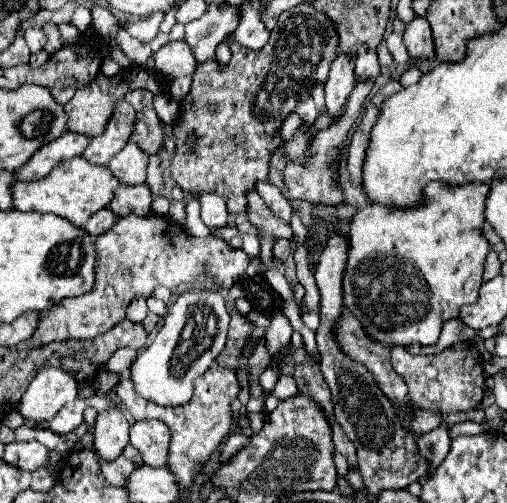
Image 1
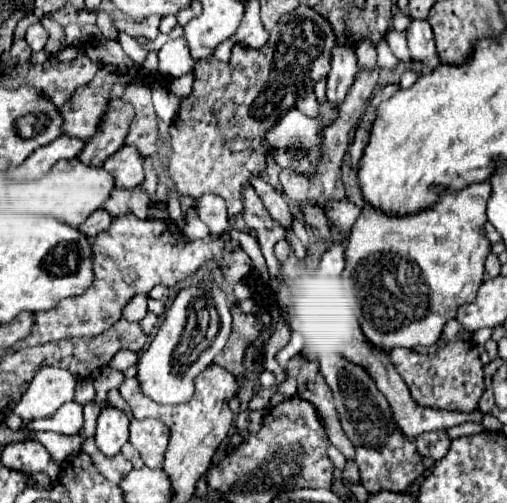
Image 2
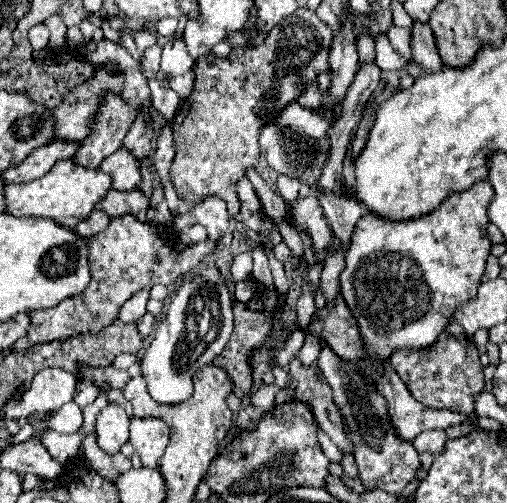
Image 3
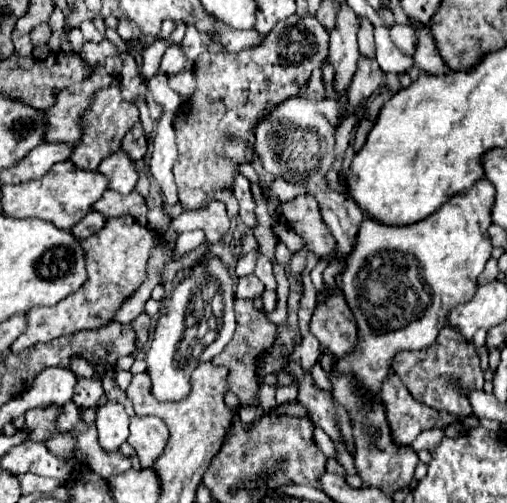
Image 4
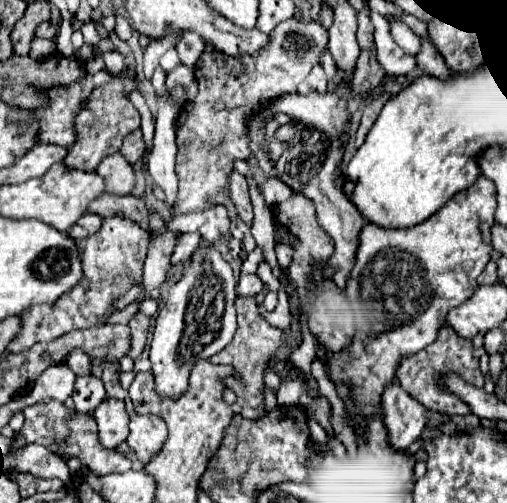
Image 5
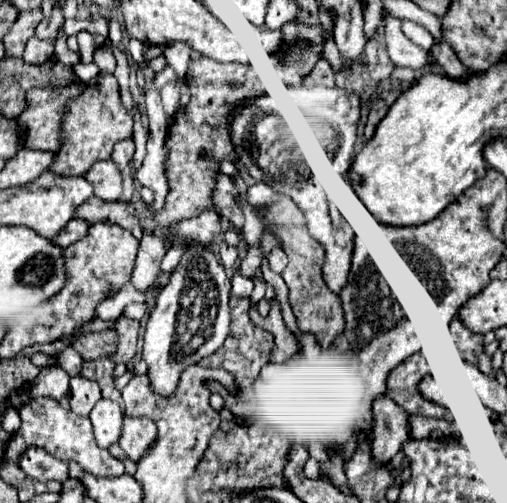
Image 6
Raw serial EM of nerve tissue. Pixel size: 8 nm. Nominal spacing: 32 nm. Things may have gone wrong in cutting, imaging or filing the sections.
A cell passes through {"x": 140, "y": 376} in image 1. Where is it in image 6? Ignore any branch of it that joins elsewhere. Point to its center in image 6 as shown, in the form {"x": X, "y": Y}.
{"x": 191, "y": 320}

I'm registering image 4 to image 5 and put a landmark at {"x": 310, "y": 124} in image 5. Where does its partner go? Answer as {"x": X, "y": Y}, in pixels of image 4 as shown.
{"x": 310, "y": 124}

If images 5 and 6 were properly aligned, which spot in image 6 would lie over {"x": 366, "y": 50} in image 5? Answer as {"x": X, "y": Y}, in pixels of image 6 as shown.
{"x": 374, "y": 46}

